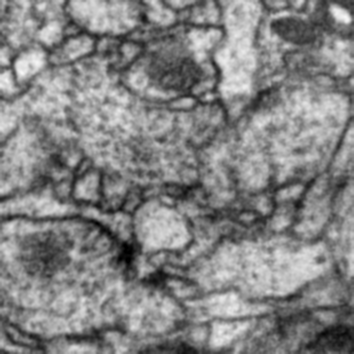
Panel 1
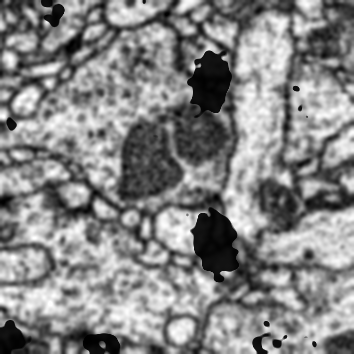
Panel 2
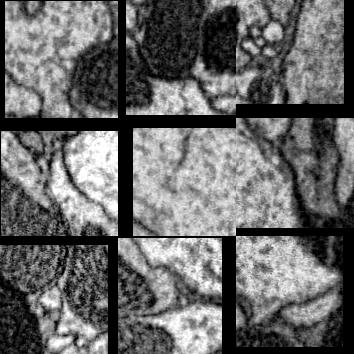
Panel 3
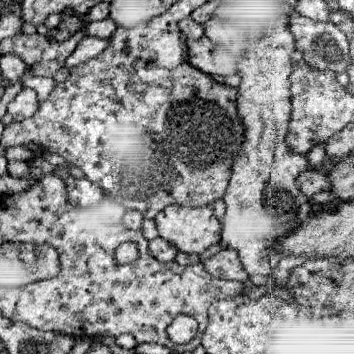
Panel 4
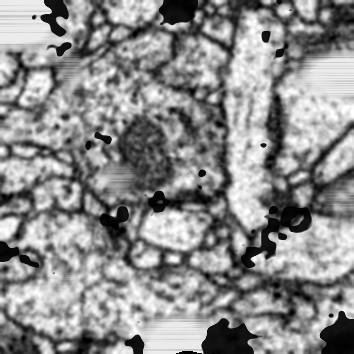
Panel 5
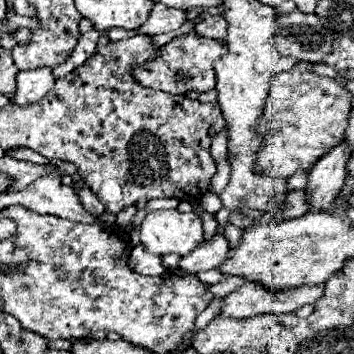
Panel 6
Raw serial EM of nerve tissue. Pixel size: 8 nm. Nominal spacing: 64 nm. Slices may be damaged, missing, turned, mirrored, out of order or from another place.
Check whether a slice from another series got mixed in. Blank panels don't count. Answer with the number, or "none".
3

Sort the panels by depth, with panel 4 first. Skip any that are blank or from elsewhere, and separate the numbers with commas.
4, 2, 5, 6, 1

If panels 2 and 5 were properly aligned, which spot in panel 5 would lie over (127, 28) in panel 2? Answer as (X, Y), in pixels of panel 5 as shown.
(134, 27)

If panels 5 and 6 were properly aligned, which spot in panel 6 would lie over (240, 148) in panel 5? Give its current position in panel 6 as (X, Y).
(240, 141)

